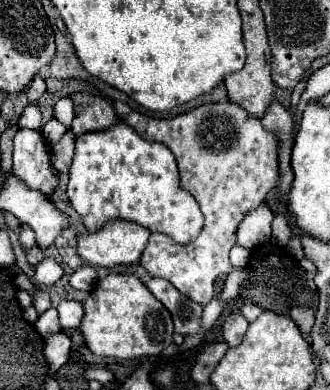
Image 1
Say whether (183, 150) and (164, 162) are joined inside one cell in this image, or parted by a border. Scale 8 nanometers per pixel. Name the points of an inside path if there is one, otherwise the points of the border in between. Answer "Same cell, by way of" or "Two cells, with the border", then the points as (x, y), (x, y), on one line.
Two cells, with the border (127, 123), (142, 139), (163, 143), (166, 147), (170, 148), (178, 166), (180, 187), (188, 191), (199, 205)

